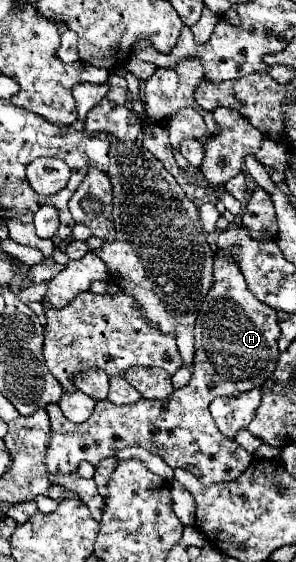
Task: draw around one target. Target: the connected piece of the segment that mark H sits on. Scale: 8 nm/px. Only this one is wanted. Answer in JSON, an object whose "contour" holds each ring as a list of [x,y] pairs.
{"contour":[[[217,250],[213,256],[213,278],[215,284],[207,292],[195,324],[195,358],[193,358],[191,380],[183,388],[173,390],[173,394],[165,400],[141,398],[139,402],[129,406],[113,406],[109,400],[99,400],[91,418],[81,424],[69,422],[57,404],[47,404],[45,410],[51,422],[51,438],[45,452],[45,466],[49,472],[77,472],[77,464],[83,460],[97,464],[103,458],[115,456],[119,448],[135,446],[135,444],[143,446],[153,454],[159,454],[171,468],[189,470],[205,486],[235,480],[241,476],[241,472],[247,470],[247,466],[251,464],[251,454],[239,448],[235,440],[227,440],[219,432],[215,420],[209,414],[209,404],[217,396],[239,396],[239,392],[247,392],[247,388],[263,386],[263,382],[267,380],[267,376],[271,376],[279,360],[279,350],[277,350],[279,322],[277,322],[277,312],[273,308],[267,308],[267,304],[251,296],[251,290],[245,284],[239,264],[227,258],[223,250]]]}

